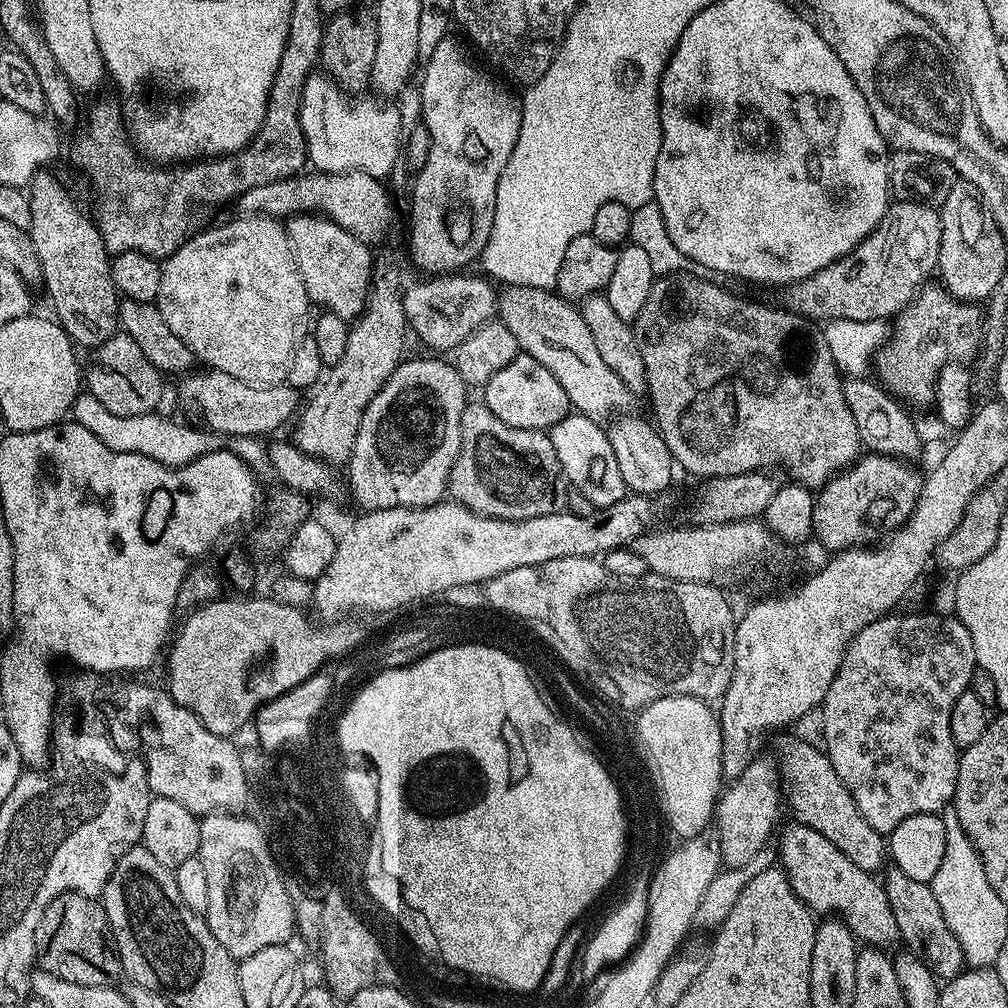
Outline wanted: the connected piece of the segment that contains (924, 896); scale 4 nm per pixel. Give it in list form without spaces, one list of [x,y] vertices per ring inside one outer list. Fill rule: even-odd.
[[[894,866],[889,867],[887,872],[888,877],[883,877],[882,883],[886,898],[890,898],[890,910],[894,910],[894,920],[898,922],[903,947],[913,952],[936,975],[937,980],[953,980],[959,972],[965,971],[964,955],[958,938],[954,938],[954,930],[946,926],[942,906],[938,906],[938,898],[934,898],[932,885],[914,882]]]

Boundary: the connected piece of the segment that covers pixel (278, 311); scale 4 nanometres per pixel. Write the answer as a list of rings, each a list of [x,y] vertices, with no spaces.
[[[270,216],[237,217],[197,236],[189,235],[166,257],[162,264],[162,286],[158,286],[154,303],[166,326],[190,346],[201,365],[247,384],[282,384],[288,379],[290,358],[294,358],[298,342],[310,332],[306,286],[302,274],[298,274],[285,225]]]

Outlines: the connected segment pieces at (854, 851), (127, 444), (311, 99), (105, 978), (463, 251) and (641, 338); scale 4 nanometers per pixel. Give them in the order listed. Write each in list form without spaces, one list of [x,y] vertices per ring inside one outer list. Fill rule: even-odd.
[[[784,736],[780,740],[778,768],[782,773],[787,803],[789,800],[796,811],[795,819],[818,830],[822,838],[830,838],[830,842],[834,842],[854,866],[862,866],[862,870],[873,874],[879,873],[879,868],[883,869],[886,864],[885,837],[862,818],[862,810],[858,810],[854,798],[850,798],[850,790],[846,790],[842,778],[838,778],[838,770],[834,770],[827,754],[817,745],[816,748],[810,741],[799,740],[796,736]]]
[[[87,390],[79,393],[70,411],[71,419],[75,423],[86,426],[86,430],[90,430],[90,434],[94,434],[98,442],[106,442],[110,450],[146,454],[146,458],[154,458],[171,468],[181,468],[184,464],[194,462],[206,454],[225,450],[242,458],[242,462],[246,462],[257,474],[263,473],[264,467],[265,469],[269,467],[270,452],[266,444],[264,448],[263,439],[255,436],[220,436],[203,427],[191,428],[188,424],[179,424],[178,421],[171,420],[168,416],[160,415],[159,411],[154,411],[137,416],[119,416],[106,410],[106,406],[102,406],[102,402],[98,402],[98,398],[94,398],[94,394]]]
[[[313,74],[308,77],[306,86],[302,90],[302,102],[300,103],[300,121],[302,122],[302,134],[306,142],[306,150],[308,151],[308,164],[317,172],[365,172],[377,178],[391,177],[392,173],[397,171],[398,161],[402,156],[402,137],[405,135],[406,129],[402,121],[400,121],[400,109],[395,103],[385,102],[383,99],[376,100],[360,100],[364,98],[356,98],[353,104],[348,104],[344,108],[345,93],[341,92],[337,84],[332,83],[332,77],[327,74]]]
[[[64,892],[46,908],[35,930],[37,967],[79,985],[111,985],[121,967],[109,938],[103,903],[80,892]]]
[[[446,38],[438,42],[434,54],[426,57],[428,64],[424,68],[424,81],[418,84],[420,90],[420,114],[422,123],[426,130],[430,130],[432,145],[430,146],[430,158],[426,158],[426,166],[422,166],[420,172],[415,173],[412,188],[412,237],[408,240],[408,246],[412,254],[412,264],[416,268],[421,268],[424,274],[456,274],[467,264],[472,264],[481,259],[484,255],[484,247],[490,238],[490,230],[494,226],[494,206],[496,205],[496,191],[502,170],[506,170],[506,162],[510,162],[510,154],[514,154],[514,142],[518,142],[518,134],[522,126],[522,114],[520,113],[521,101],[516,100],[500,84],[495,84],[474,61],[468,57],[468,52],[453,38]]]
[[[672,273],[669,276],[661,276],[653,279],[652,289],[634,321],[634,331],[638,350],[642,354],[642,362],[646,362],[646,382],[648,391],[646,400],[652,403],[652,412],[656,415],[655,427],[660,437],[666,442],[673,461],[680,464],[692,476],[701,478],[723,477],[742,475],[747,472],[761,470],[776,470],[781,464],[789,472],[795,483],[802,484],[806,488],[819,490],[824,483],[832,477],[850,467],[858,459],[862,452],[858,426],[855,425],[854,415],[847,405],[846,395],[843,394],[844,380],[842,372],[836,367],[834,358],[831,357],[830,347],[826,344],[823,331],[807,316],[798,316],[791,310],[783,307],[771,308],[768,304],[755,304],[752,300],[743,300],[723,284],[708,282],[695,277],[692,273]]]

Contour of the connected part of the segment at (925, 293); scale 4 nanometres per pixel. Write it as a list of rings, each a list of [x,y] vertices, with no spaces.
[[[925,286],[917,292],[909,304],[895,317],[890,328],[887,343],[875,353],[874,363],[880,374],[881,383],[897,397],[903,400],[905,405],[928,404],[936,399],[936,379],[947,364],[969,362],[976,356],[976,351],[982,348],[982,312],[975,303],[967,300],[956,300],[943,286]]]

